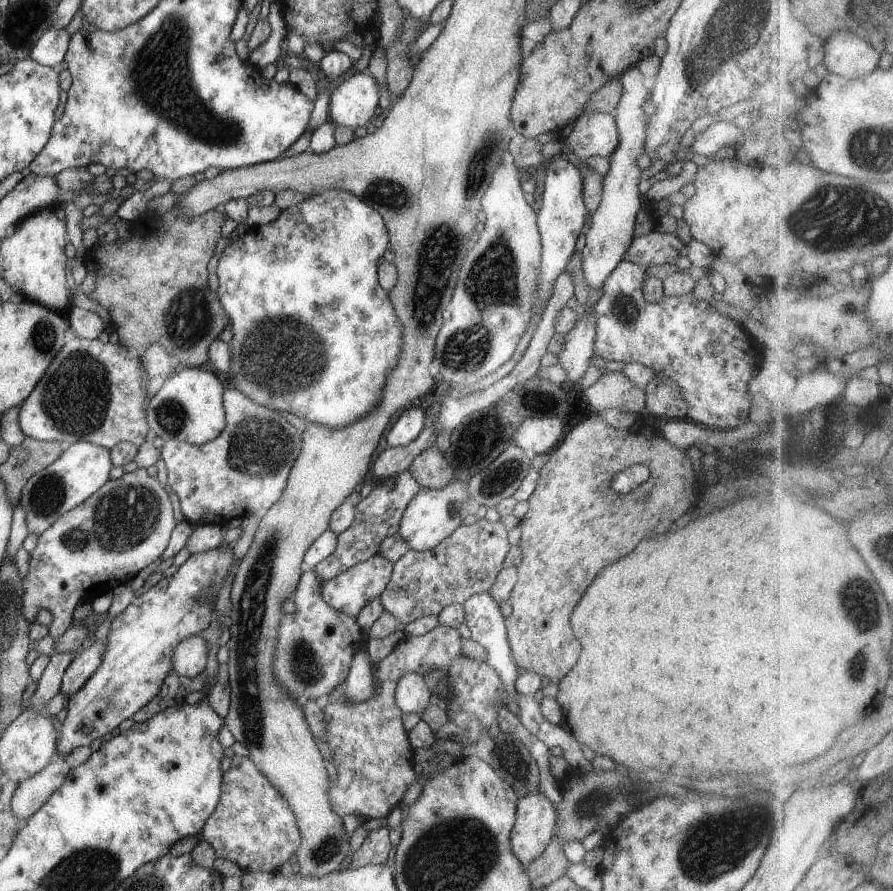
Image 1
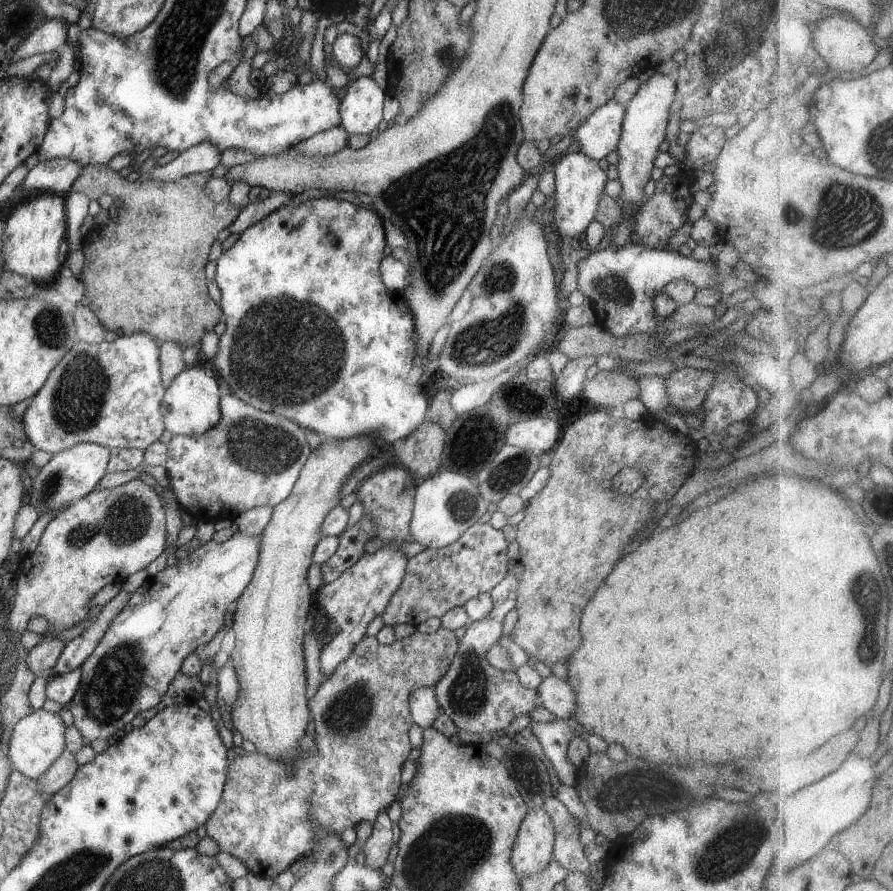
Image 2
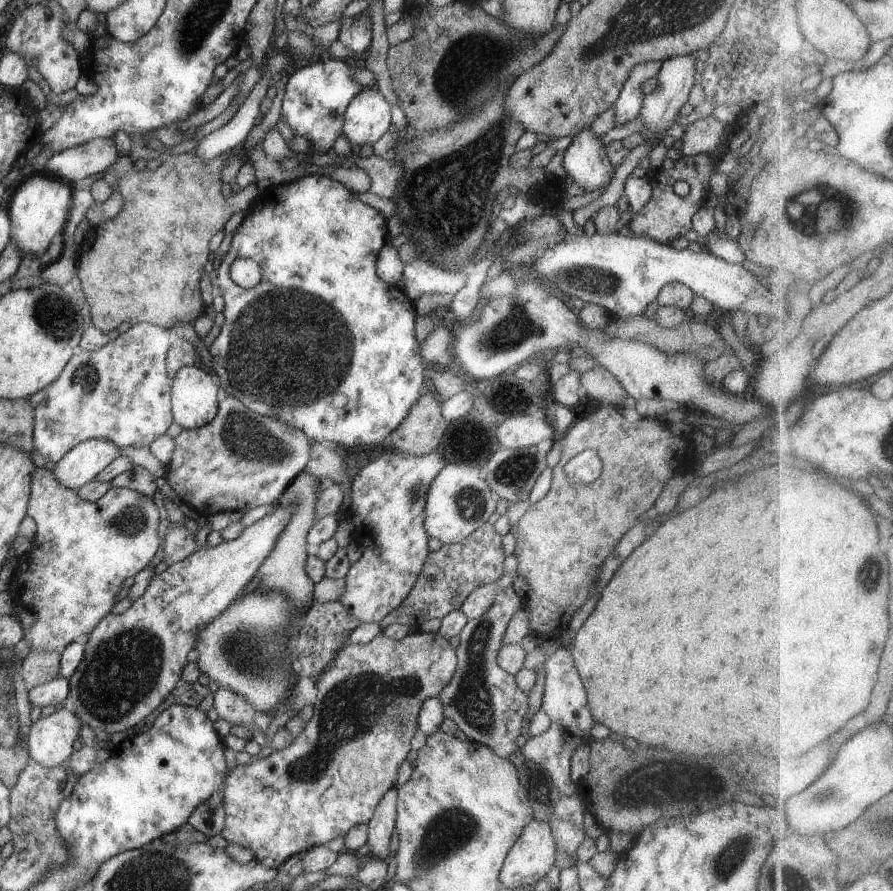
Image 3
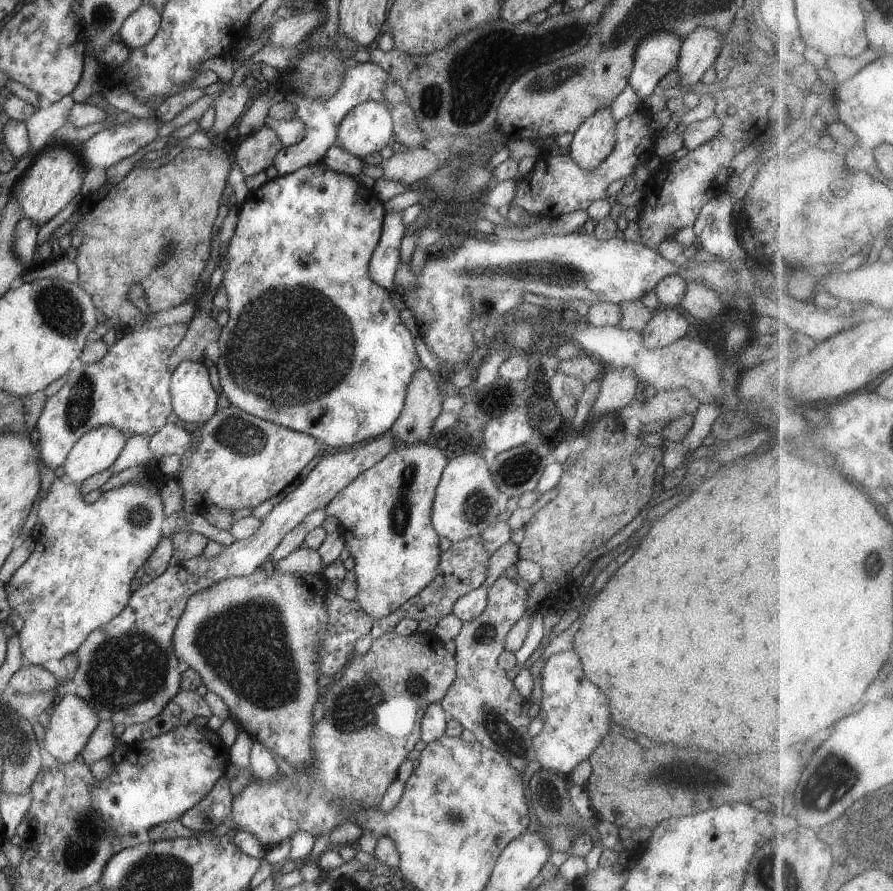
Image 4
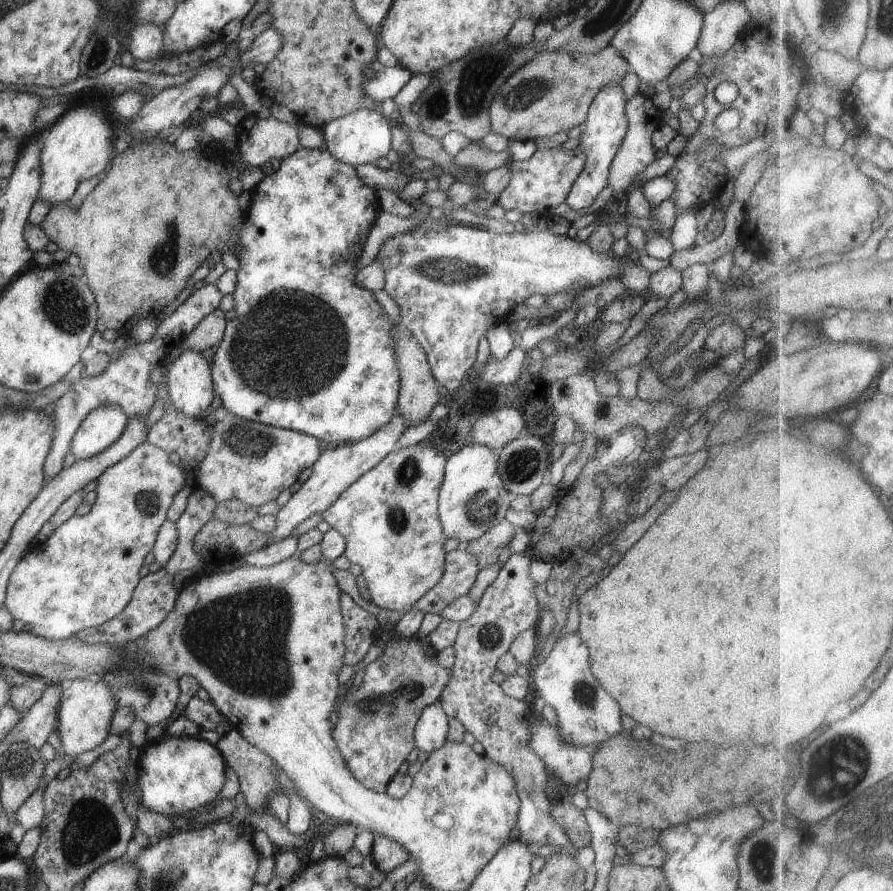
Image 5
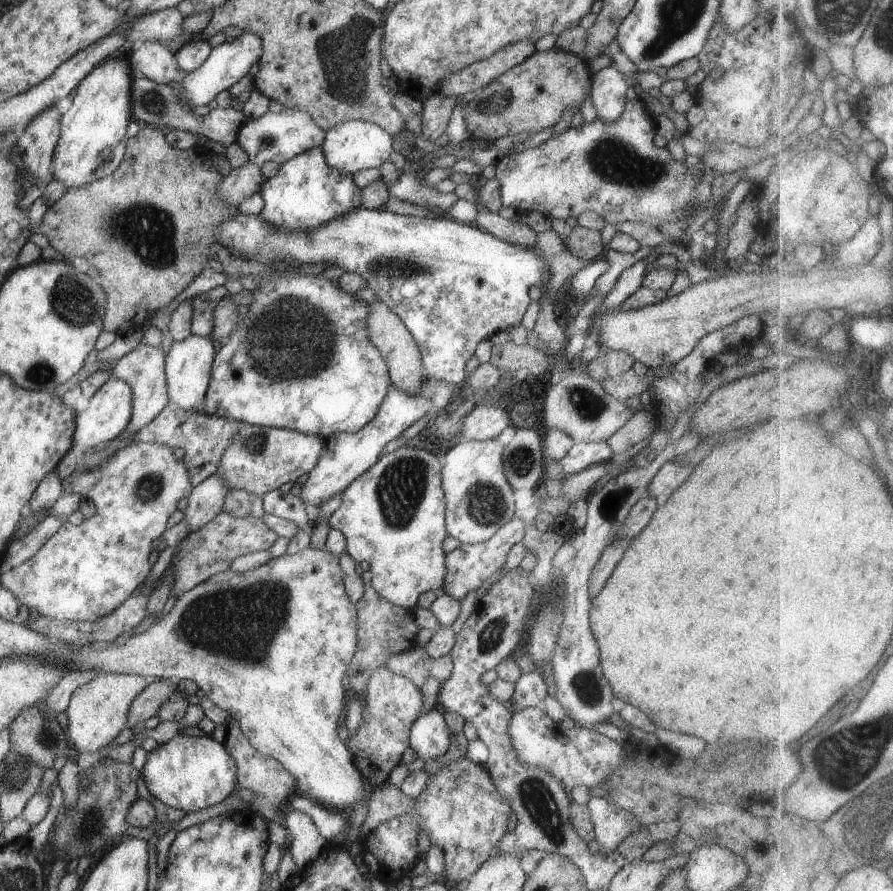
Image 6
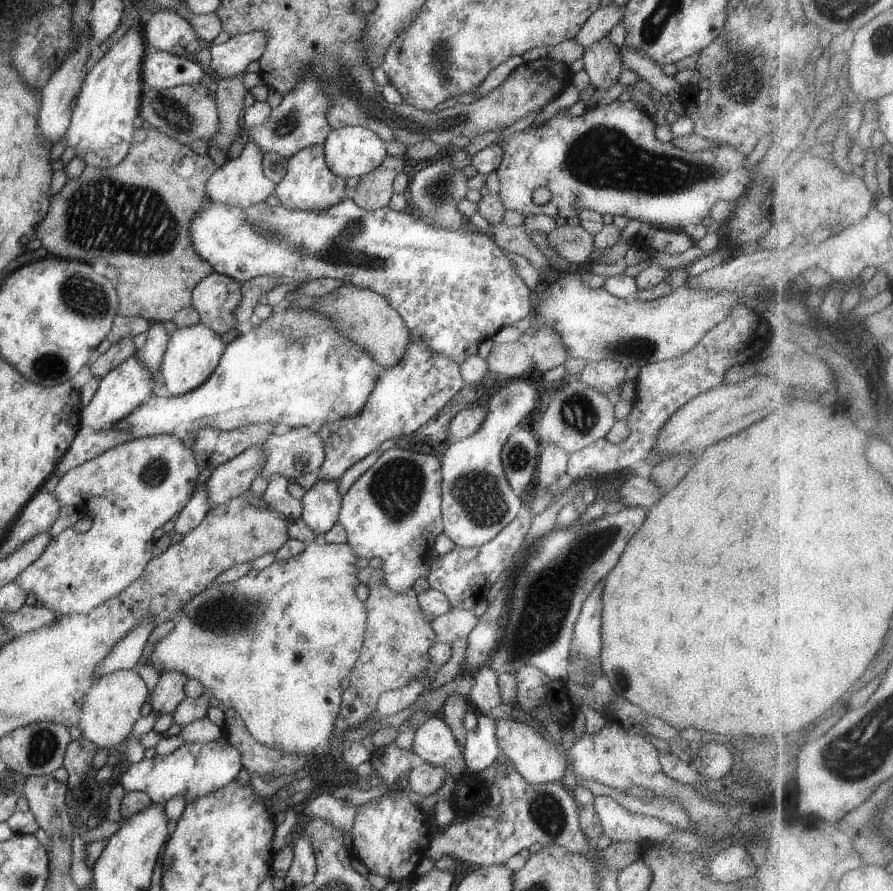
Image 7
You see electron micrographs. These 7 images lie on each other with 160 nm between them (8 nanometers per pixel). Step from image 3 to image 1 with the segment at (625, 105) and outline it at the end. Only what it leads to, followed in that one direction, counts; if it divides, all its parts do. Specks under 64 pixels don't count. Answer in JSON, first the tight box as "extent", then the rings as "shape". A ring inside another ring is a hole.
{"extent":[564,111,619,161],"shape":[[[586,111],[573,122],[573,130],[564,140],[566,148],[576,154],[578,160],[585,161],[590,156],[610,156],[618,146],[619,132],[615,118],[610,113]]]}

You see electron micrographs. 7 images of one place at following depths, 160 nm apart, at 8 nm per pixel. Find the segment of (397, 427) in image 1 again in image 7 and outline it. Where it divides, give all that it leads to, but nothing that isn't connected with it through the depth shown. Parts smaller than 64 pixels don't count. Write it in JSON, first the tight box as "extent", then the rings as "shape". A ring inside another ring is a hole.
{"extent":[109,145,384,439],"shape":[[[312,145],[293,154],[287,162],[287,173],[273,192],[285,207],[319,211],[348,199],[350,190],[345,188],[345,178],[332,174],[323,153],[323,145]],[[289,306],[282,313],[273,312],[264,322],[255,322],[249,334],[241,334],[226,345],[218,366],[205,383],[186,394],[171,395],[170,398],[152,395],[124,419],[115,422],[109,430],[129,433],[134,439],[156,435],[172,435],[181,439],[183,434],[206,427],[231,431],[256,423],[283,422],[290,427],[308,427],[318,421],[323,425],[356,416],[364,408],[384,368],[358,344],[336,331],[331,325],[331,319],[325,319],[310,309]]]}

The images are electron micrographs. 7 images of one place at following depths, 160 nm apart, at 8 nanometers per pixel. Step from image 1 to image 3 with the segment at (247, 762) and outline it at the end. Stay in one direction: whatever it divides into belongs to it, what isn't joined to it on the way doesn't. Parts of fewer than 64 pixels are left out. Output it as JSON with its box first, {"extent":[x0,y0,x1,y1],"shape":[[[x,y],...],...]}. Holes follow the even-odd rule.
{"extent":[221,632,457,869],"shape":[[[415,632],[408,634],[401,640],[392,640],[386,638],[384,634],[378,634],[372,642],[368,644],[347,643],[334,658],[332,665],[320,674],[315,680],[316,683],[316,701],[314,702],[314,716],[309,720],[308,725],[294,740],[288,748],[280,751],[269,751],[264,757],[254,760],[252,764],[243,766],[238,764],[232,770],[225,780],[225,789],[223,790],[223,805],[225,810],[225,825],[221,835],[230,843],[245,846],[252,850],[254,856],[261,865],[268,868],[277,869],[283,862],[286,862],[290,856],[304,849],[325,845],[334,839],[343,838],[343,836],[352,828],[352,826],[368,824],[374,816],[376,807],[380,799],[395,786],[398,777],[398,770],[402,763],[407,760],[408,753],[411,750],[411,740],[419,729],[417,724],[417,715],[420,713],[422,704],[427,699],[438,697],[438,694],[444,689],[444,686],[452,680],[457,666],[457,657],[455,648],[450,644],[449,639],[439,633]]]}

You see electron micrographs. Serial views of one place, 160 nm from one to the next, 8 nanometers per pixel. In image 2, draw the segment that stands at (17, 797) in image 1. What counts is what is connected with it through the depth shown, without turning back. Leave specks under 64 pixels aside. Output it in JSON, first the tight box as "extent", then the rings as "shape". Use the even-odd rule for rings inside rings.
{"extent":[38,749,81,798],"shape":[[[67,749],[60,754],[59,758],[52,762],[52,765],[38,778],[40,782],[40,792],[51,798],[52,795],[56,794],[72,781],[76,771],[81,766],[78,765],[76,757],[72,755]]]}

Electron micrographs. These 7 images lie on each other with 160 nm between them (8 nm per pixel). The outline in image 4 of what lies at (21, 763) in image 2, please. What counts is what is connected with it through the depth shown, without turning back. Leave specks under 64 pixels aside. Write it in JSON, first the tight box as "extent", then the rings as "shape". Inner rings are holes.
{"extent":[44,693,98,763],"shape":[[[66,693],[58,704],[50,708],[49,713],[50,725],[45,729],[44,749],[60,763],[80,760],[82,749],[98,726],[98,713],[76,693]]]}

